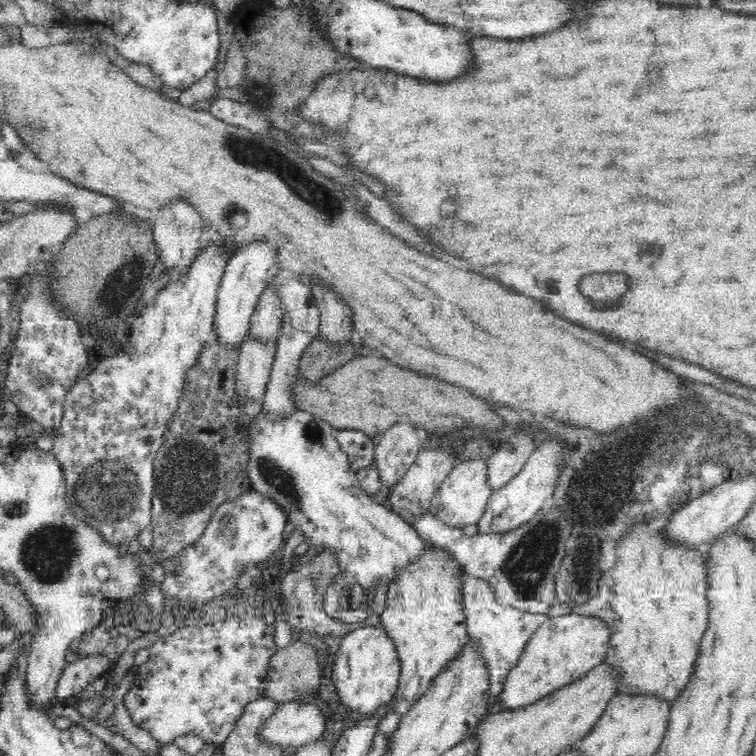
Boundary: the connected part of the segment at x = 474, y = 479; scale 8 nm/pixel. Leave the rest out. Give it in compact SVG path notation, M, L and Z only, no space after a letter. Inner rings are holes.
M470 458L470 460L460 461L431 498L429 510L445 523L463 529L469 524L480 522L482 516L486 514L488 502L495 491L488 472L490 472L488 458Z

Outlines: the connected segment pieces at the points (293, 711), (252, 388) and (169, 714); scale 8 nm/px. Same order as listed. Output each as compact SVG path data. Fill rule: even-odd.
M290 701L282 703L280 707L276 715L267 723L264 735L271 741L278 741L282 747L293 746L296 748L305 742L319 739L324 734L324 730L328 728L328 716L320 708L318 702Z
M250 335L240 352L239 391L243 396L262 399L278 350L278 337Z
M261 614L238 618L238 628L230 630L222 621L194 626L180 625L169 636L151 646L151 658L138 668L135 687L126 692L124 705L132 722L147 730L159 744L166 744L184 735L196 735L214 744L216 750L230 740L248 711L248 704L266 698L272 684L270 660L278 653L276 626L268 624Z

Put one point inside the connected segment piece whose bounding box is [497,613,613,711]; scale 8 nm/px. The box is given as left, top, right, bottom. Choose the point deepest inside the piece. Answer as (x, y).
(564, 647)

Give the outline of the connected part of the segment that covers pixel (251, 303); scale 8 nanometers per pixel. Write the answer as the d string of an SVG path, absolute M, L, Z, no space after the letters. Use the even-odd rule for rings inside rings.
M268 235L249 241L233 253L218 292L214 335L220 332L220 339L228 343L236 343L244 336L249 330L251 316L256 310L259 298L282 272L280 264L283 264L280 245Z

